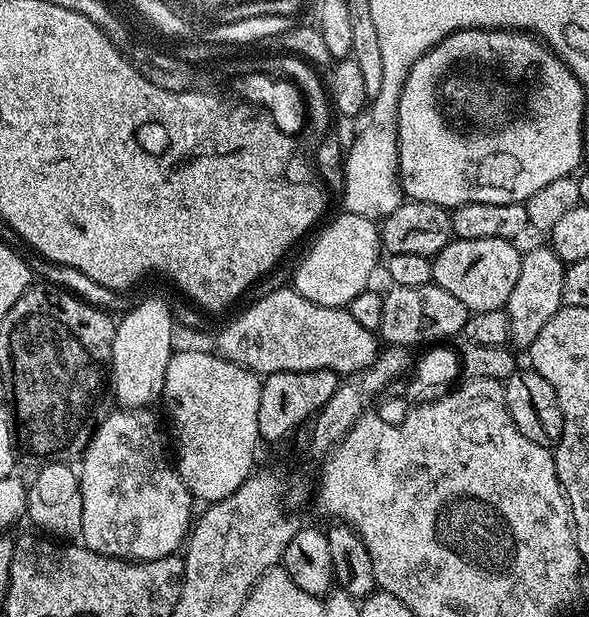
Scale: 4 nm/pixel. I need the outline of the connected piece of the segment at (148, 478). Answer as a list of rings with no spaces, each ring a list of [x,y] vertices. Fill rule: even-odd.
[[[115,411],[108,418],[101,420],[97,424],[95,433],[92,434],[92,440],[88,443],[88,448],[82,454],[82,460],[78,465],[78,476],[80,483],[80,491],[82,497],[82,529],[80,537],[86,542],[87,548],[92,549],[96,553],[101,553],[107,557],[122,557],[136,561],[153,561],[162,557],[171,557],[177,552],[176,549],[185,544],[186,538],[190,533],[190,526],[194,521],[194,513],[192,517],[192,504],[194,498],[188,492],[177,470],[174,468],[173,462],[164,454],[164,437],[160,434],[160,425],[156,422],[156,417],[152,411]]]

